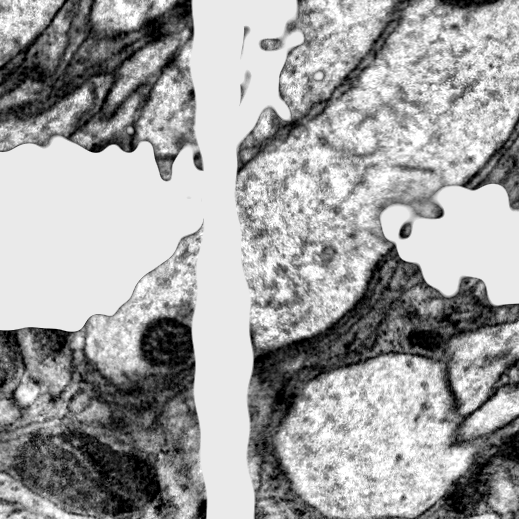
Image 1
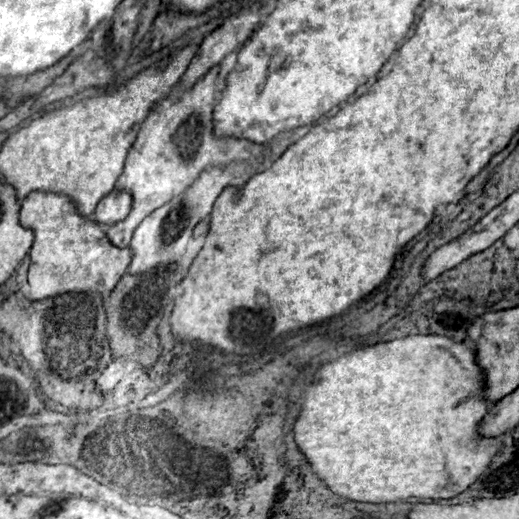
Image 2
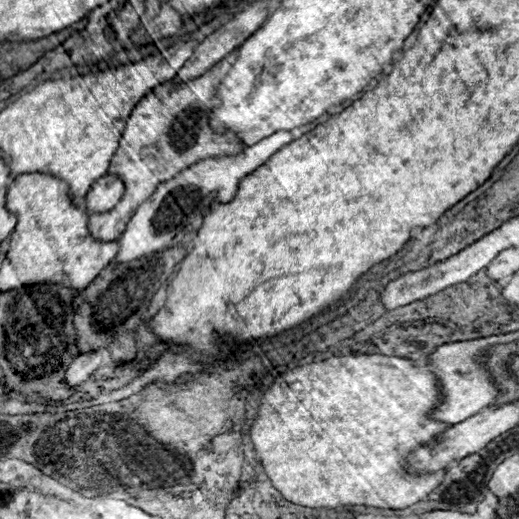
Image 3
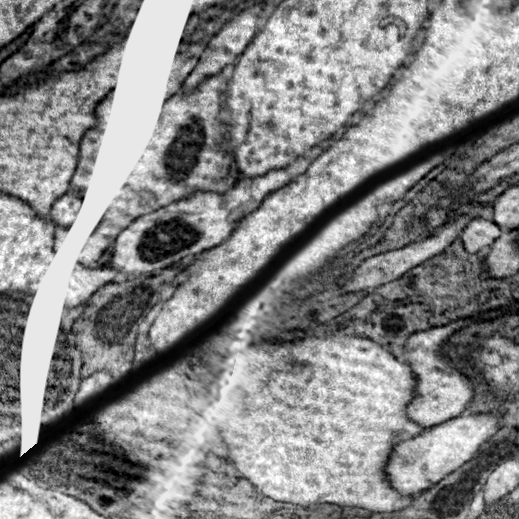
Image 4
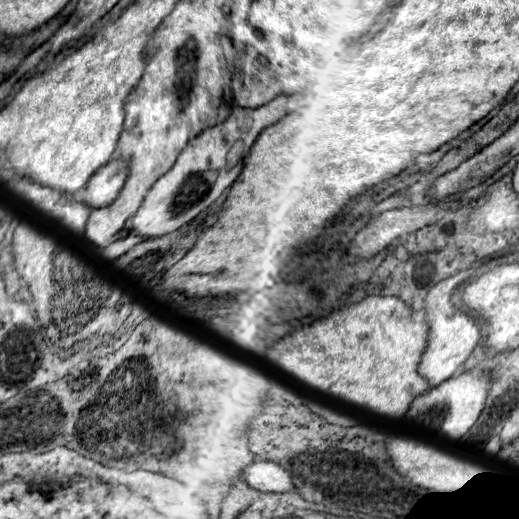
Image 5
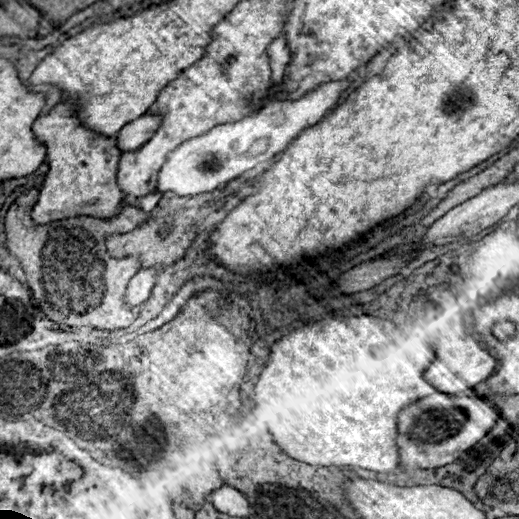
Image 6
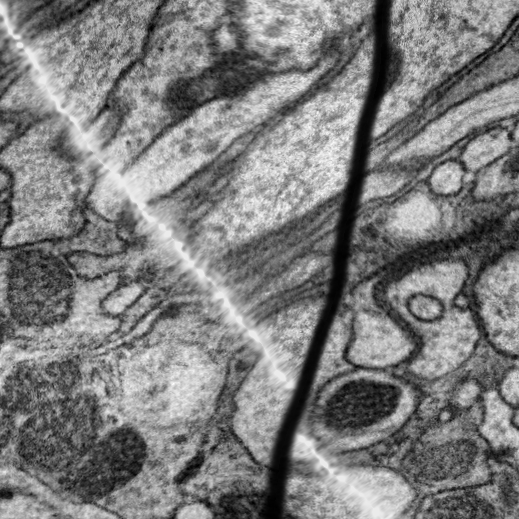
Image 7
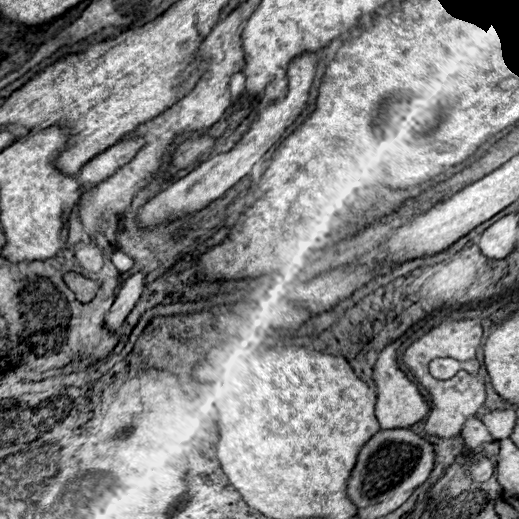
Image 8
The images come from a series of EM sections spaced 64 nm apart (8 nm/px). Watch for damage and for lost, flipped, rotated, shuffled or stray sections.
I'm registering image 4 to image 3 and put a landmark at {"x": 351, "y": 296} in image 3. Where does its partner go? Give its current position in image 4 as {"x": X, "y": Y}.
{"x": 337, "y": 277}

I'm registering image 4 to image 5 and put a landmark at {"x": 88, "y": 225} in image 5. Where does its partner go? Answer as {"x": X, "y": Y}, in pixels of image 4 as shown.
{"x": 58, "y": 235}

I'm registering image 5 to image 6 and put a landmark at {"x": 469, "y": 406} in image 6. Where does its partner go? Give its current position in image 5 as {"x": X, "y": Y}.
{"x": 451, "y": 393}

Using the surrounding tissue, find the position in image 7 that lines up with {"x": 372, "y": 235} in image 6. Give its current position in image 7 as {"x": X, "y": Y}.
{"x": 333, "y": 214}

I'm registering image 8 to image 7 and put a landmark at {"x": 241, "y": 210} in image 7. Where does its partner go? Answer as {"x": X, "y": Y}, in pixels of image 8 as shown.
{"x": 227, "y": 256}

